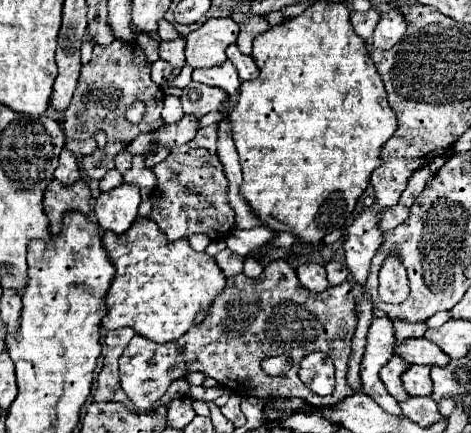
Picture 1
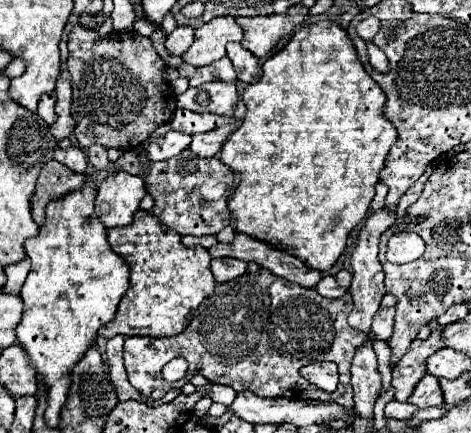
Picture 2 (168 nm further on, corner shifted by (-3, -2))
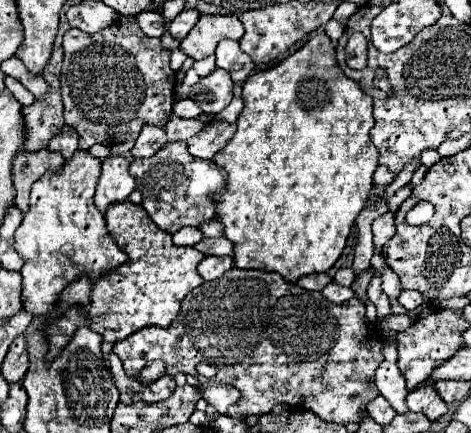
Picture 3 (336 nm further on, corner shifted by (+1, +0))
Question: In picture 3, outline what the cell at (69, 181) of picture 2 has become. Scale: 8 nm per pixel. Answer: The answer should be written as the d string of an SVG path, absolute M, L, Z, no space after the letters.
M39 149L35 153L17 153L17 157L13 159L11 171L13 171L13 185L15 185L15 205L25 213L25 209L29 207L29 191L31 185L45 175L47 171L53 171L57 167L61 167L61 163L65 163L65 159L61 157L61 153L55 153L51 149Z

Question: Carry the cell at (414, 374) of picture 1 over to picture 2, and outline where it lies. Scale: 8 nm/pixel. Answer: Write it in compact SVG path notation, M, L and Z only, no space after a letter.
M425 375L417 387L413 389L411 397L407 399L409 403L417 405L417 407L435 407L435 405L443 405L443 395L441 395L441 387L439 387L439 379L433 375Z

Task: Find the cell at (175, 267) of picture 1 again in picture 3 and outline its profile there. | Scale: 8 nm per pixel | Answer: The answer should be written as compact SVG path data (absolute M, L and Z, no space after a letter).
M131 201L109 205L105 219L111 237L119 249L125 251L127 261L97 279L91 291L91 305L87 307L87 313L93 319L89 327L109 343L117 343L149 325L169 327L179 313L183 297L203 283L197 273L203 255L193 247L177 247L171 241L171 235L159 229L141 205Z

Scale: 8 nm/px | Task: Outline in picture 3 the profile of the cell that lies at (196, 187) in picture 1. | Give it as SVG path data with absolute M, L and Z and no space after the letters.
M169 141L159 153L147 159L135 159L129 167L135 175L137 189L143 193L143 209L167 233L175 233L185 225L199 227L215 219L213 193L225 191L225 171L213 161L201 161L187 151L185 141Z

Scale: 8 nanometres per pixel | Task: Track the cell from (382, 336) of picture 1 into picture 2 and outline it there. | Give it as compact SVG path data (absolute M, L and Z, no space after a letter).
M379 309L373 317L373 333L381 341L389 341L393 335L393 309Z

